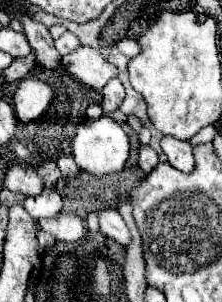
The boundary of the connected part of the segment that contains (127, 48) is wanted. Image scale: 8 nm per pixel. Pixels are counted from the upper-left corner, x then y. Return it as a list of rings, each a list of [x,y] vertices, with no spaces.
[[[124,38],[117,43],[117,48],[121,53],[125,53],[127,57],[135,57],[139,53],[139,45],[133,39]]]

